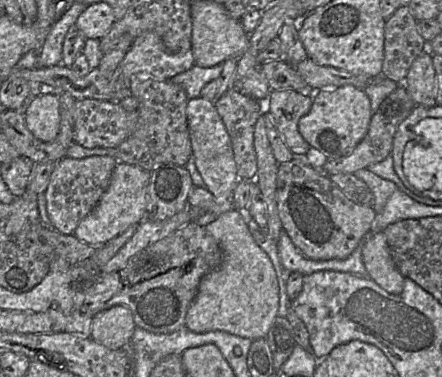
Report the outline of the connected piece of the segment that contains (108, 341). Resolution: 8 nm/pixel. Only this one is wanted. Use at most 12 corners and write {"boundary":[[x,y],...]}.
{"boundary":[[116,305],[92,318],[91,339],[125,349],[135,328]]}

